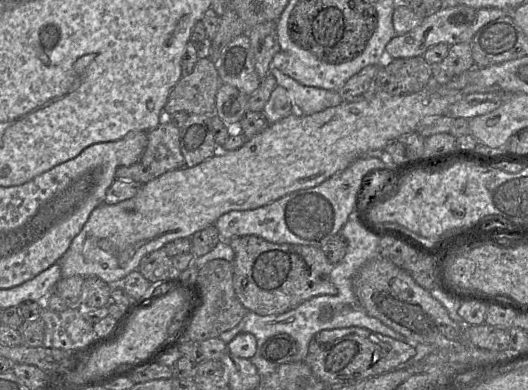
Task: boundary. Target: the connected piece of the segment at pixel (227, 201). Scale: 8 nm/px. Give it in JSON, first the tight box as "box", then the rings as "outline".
{"box":[58,81,450,285],"outline":[[[373,81],[370,93],[356,100],[344,101],[312,115],[295,111],[270,124],[266,130],[248,139],[237,150],[225,151],[218,147],[218,152],[213,157],[194,167],[185,166],[162,174],[142,185],[130,199],[116,204],[100,204],[92,211],[80,233],[58,261],[62,278],[75,275],[95,276],[109,285],[120,285],[130,272],[138,269],[147,254],[162,249],[176,239],[190,238],[196,232],[214,225],[227,212],[251,210],[267,205],[287,194],[321,184],[363,156],[383,154],[388,142],[416,131],[417,125],[424,118],[447,114],[450,106],[447,97],[431,91],[432,88],[442,85],[444,84],[432,82],[422,91],[396,96],[384,91],[374,91]]]}

